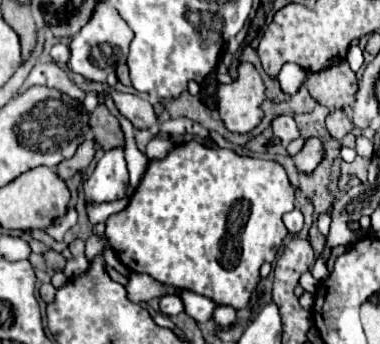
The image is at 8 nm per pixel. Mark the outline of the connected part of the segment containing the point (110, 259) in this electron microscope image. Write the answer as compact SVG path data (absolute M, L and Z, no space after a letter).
M108 248L103 252L103 257L105 259L105 264L108 266L113 267L114 269L116 269L119 273L121 273L124 276L129 276L130 275L130 271L127 270L127 268L125 268L125 266L123 266L123 264L121 264L121 262L119 262L119 259L117 258L117 256L115 256L114 250L112 248Z

